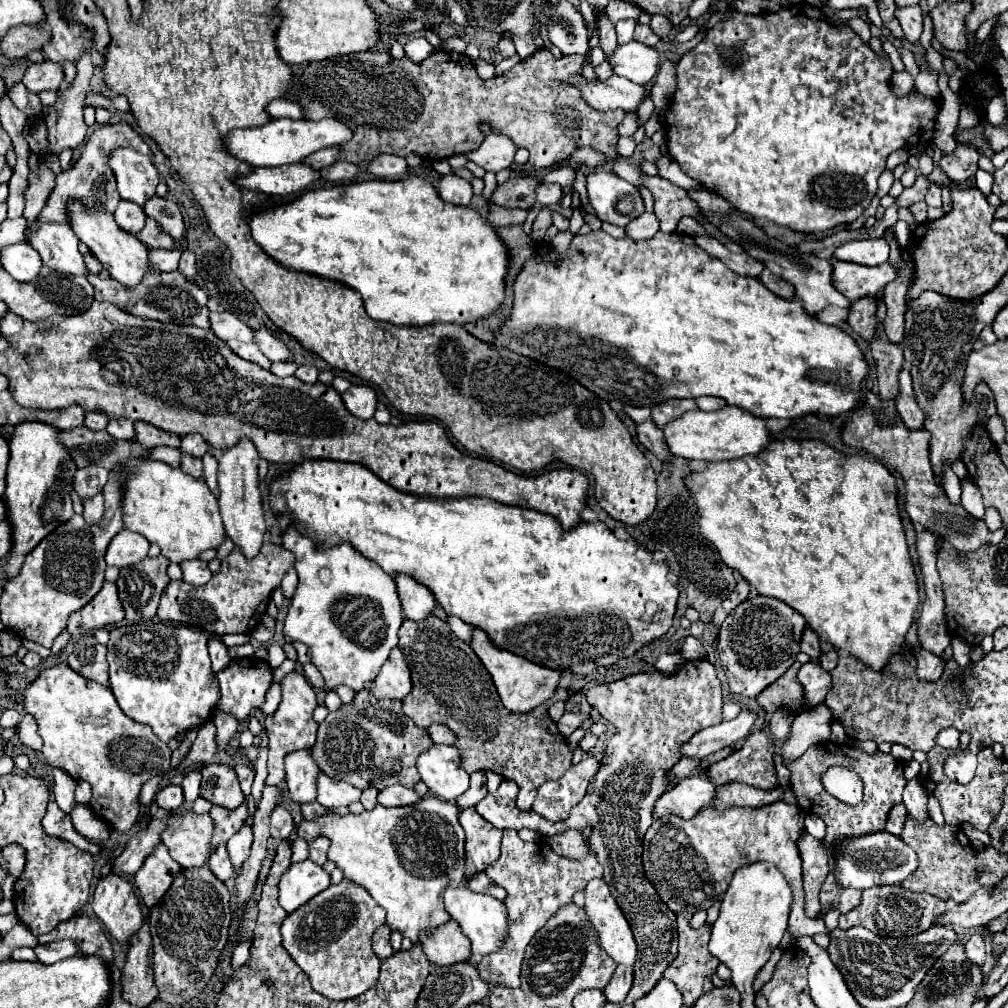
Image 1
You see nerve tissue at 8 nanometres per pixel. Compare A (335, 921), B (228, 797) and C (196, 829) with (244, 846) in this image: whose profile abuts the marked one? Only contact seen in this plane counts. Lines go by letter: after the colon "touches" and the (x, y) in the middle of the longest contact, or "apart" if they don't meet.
A: apart
B: apart
C: apart

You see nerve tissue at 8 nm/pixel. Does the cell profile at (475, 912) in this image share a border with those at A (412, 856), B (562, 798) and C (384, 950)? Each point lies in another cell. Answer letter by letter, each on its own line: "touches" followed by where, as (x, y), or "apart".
A: touches (443, 899)
B: apart
C: apart

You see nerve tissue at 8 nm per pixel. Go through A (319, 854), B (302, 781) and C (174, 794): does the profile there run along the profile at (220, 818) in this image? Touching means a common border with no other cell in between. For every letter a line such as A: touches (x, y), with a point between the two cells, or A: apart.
A: apart
B: apart
C: apart

